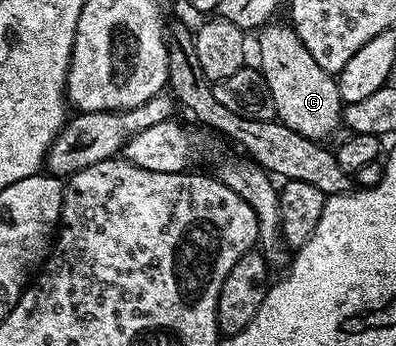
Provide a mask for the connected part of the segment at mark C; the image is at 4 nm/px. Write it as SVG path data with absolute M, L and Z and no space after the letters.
M266 24L256 31L257 58L261 75L271 88L271 100L275 100L276 121L293 129L300 136L325 140L342 125L343 103L336 77L330 71L315 64L315 56L307 52L303 40L293 31L292 25Z

